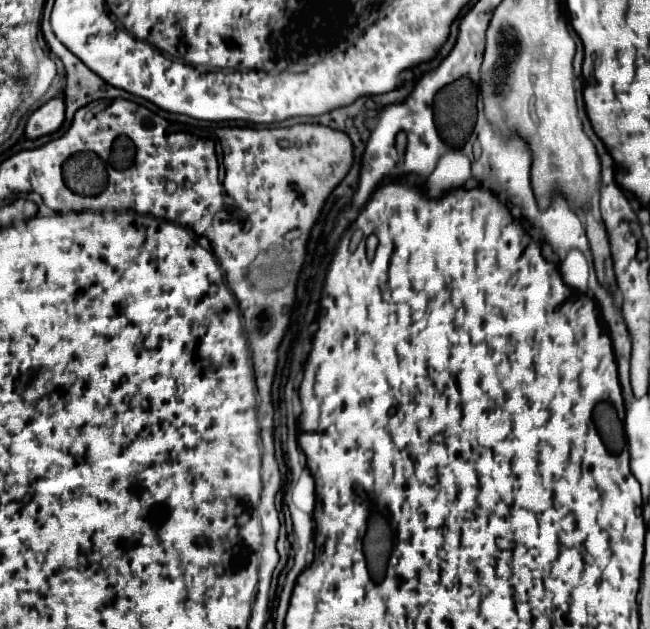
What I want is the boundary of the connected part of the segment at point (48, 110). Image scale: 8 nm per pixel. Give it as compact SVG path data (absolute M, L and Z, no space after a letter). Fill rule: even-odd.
M58 94L56 98L48 100L44 106L40 106L26 124L26 138L40 138L46 134L52 134L60 128L60 124L64 122L64 94Z

